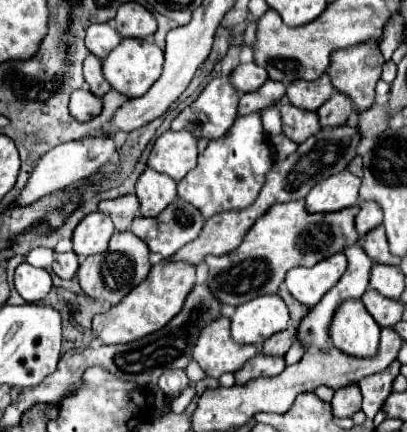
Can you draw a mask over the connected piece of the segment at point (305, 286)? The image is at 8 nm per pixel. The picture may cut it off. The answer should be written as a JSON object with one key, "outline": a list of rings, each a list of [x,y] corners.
{"outline":[[[333,254],[311,268],[293,268],[285,276],[285,286],[293,294],[295,300],[313,308],[323,294],[327,294],[343,276],[347,268],[345,254]]]}

